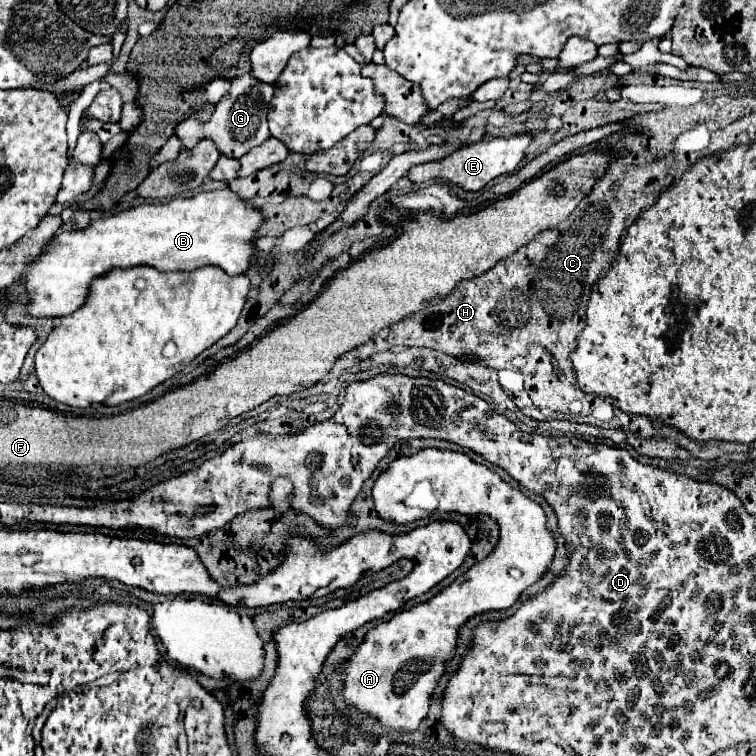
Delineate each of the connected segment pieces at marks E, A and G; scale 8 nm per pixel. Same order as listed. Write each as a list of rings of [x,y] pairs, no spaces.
[[[521,133],[521,135],[483,139],[479,143],[463,145],[459,151],[451,153],[449,157],[445,157],[441,161],[431,161],[431,163],[415,165],[409,171],[409,179],[413,183],[429,183],[429,181],[441,179],[441,181],[447,181],[451,185],[459,185],[459,187],[463,187],[467,191],[479,191],[481,187],[485,187],[495,177],[513,173],[521,165],[521,161],[525,159],[525,151],[531,145],[531,141],[533,141],[533,137],[529,133]]]
[[[425,447],[425,449],[419,449],[415,455],[397,457],[377,477],[373,485],[373,501],[375,501],[377,513],[383,519],[391,519],[395,523],[409,523],[419,517],[427,517],[429,513],[435,513],[439,509],[473,509],[477,513],[485,513],[493,517],[501,529],[499,543],[495,545],[489,557],[485,557],[483,561],[477,561],[471,569],[459,575],[449,587],[445,587],[433,599],[423,601],[411,609],[399,611],[389,621],[383,621],[371,631],[367,631],[365,639],[359,643],[355,653],[345,661],[343,675],[341,675],[345,703],[361,713],[371,715],[373,719],[379,721],[379,725],[387,729],[411,733],[411,731],[417,731],[419,723],[425,719],[429,711],[429,697],[439,677],[445,671],[447,659],[451,659],[453,655],[457,629],[473,615],[511,607],[519,599],[519,595],[547,571],[555,553],[555,539],[551,531],[547,529],[547,519],[539,503],[525,497],[519,489],[511,487],[509,483],[505,483],[497,473],[493,473],[485,465],[471,461],[463,451]]]
[[[241,75],[231,81],[229,93],[217,103],[215,113],[211,121],[201,123],[197,119],[185,119],[177,125],[175,133],[183,139],[183,149],[191,149],[199,139],[209,137],[217,143],[219,151],[239,159],[247,151],[251,151],[255,145],[261,145],[265,139],[271,137],[269,127],[267,127],[267,103],[273,97],[273,85],[267,85],[263,81],[255,81],[251,75]]]

